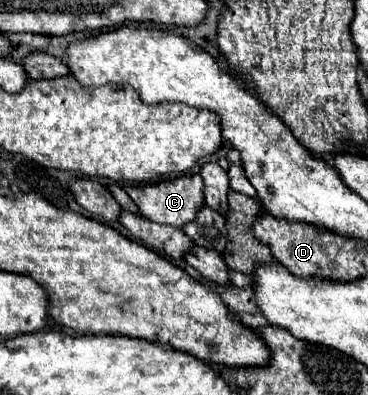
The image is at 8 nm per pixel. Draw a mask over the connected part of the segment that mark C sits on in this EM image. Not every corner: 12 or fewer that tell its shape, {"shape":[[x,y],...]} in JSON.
{"shape":[[186,174],[126,186],[144,218],[184,228],[204,206],[204,180]]}

